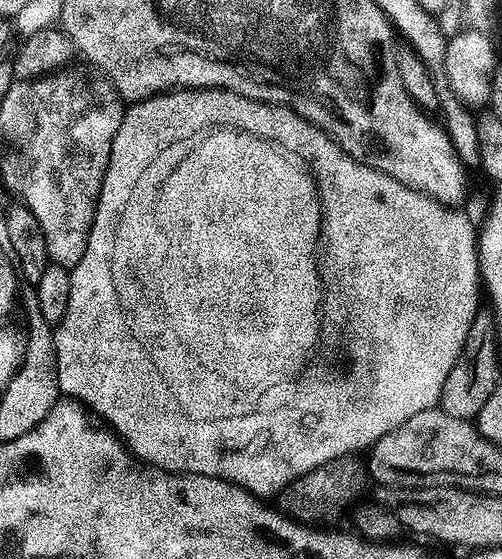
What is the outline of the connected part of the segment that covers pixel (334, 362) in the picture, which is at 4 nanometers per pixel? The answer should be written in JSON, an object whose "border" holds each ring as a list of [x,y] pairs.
{"border":[[[173,89],[126,106],[123,122],[113,139],[113,151],[109,155],[109,167],[105,171],[93,227],[89,231],[87,250],[79,265],[70,270],[70,275],[73,307],[68,308],[62,314],[63,322],[57,325],[53,333],[55,372],[59,378],[60,394],[64,398],[74,399],[79,404],[87,406],[96,418],[104,417],[108,421],[104,422],[114,430],[119,440],[140,461],[146,461],[148,465],[164,469],[167,473],[196,473],[225,479],[229,483],[247,489],[260,499],[271,499],[274,493],[282,494],[287,486],[292,485],[298,477],[333,459],[358,454],[360,452],[358,449],[370,450],[375,441],[381,439],[381,435],[389,435],[389,431],[401,427],[409,419],[413,419],[413,415],[418,415],[421,411],[436,408],[441,399],[441,391],[445,387],[445,379],[449,379],[449,371],[453,371],[453,363],[457,363],[465,347],[465,339],[469,339],[469,327],[473,327],[475,314],[481,309],[477,225],[474,225],[459,210],[459,207],[452,207],[421,191],[405,187],[405,183],[397,183],[397,179],[379,173],[365,163],[354,161],[349,154],[339,148],[339,144],[332,137],[328,137],[316,125],[311,124],[301,115],[297,115],[286,105],[269,105],[265,101],[254,101],[228,89]]]}

